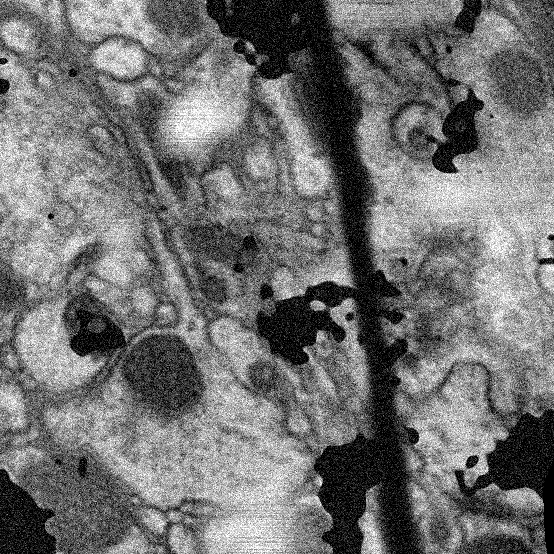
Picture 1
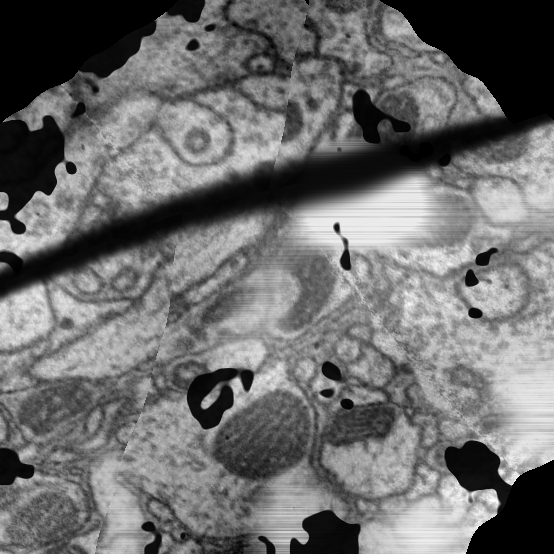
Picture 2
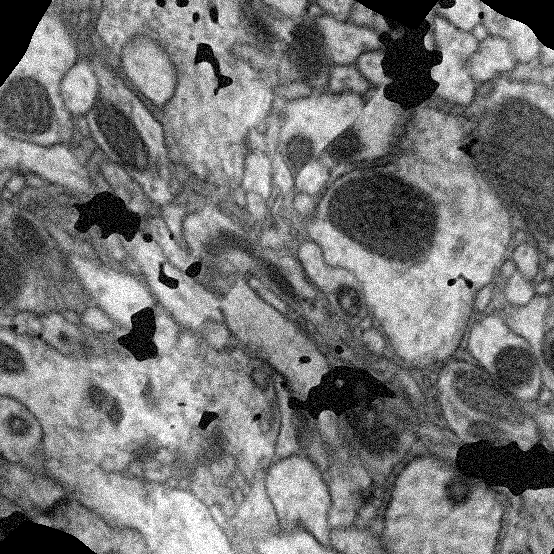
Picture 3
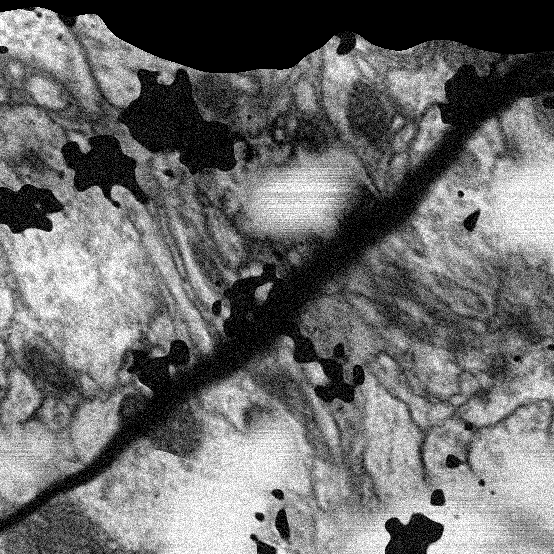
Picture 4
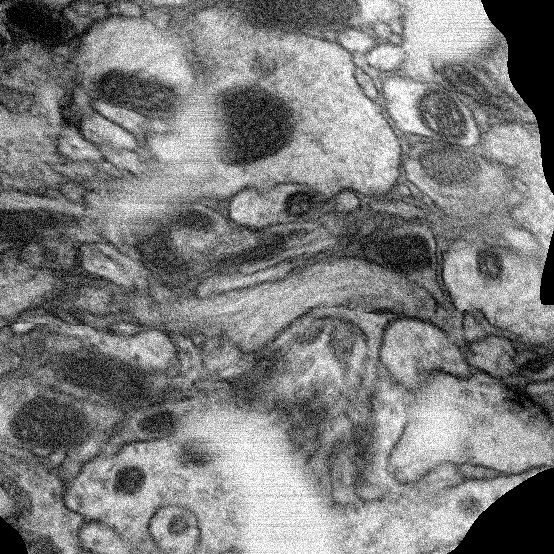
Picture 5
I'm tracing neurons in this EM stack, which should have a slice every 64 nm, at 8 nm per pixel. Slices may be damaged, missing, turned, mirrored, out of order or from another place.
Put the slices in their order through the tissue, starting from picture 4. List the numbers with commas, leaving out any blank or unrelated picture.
4, 1, 5, 2, 3

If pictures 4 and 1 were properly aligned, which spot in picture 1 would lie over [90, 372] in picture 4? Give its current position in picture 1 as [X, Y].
[37, 282]

